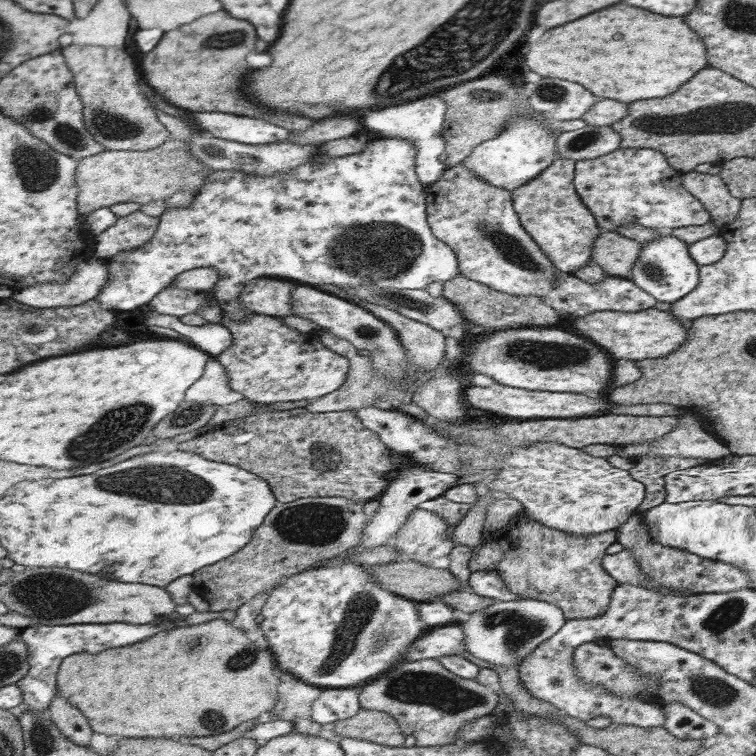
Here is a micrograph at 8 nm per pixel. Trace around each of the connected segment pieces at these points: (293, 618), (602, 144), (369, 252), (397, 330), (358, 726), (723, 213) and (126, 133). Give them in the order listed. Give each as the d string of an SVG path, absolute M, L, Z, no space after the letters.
M345 563L345 565L335 565L335 567L317 567L311 569L311 571L305 571L304 569L288 577L283 582L283 585L271 590L265 604L261 607L260 614L263 616L263 619L258 626L261 630L260 635L267 638L267 649L275 656L275 661L278 662L278 667L281 670L290 672L296 679L311 684L311 686L316 686L321 689L338 689L363 685L402 661L408 653L411 644L413 644L417 638L421 637L421 632L423 632L421 615L418 614L418 610L415 610L415 602L409 602L409 600L405 600L405 598L399 598L399 595L395 596L395 593L379 587L379 584L375 583L374 575L370 574L370 568L371 566L367 564Z
M585 125L554 137L558 158L583 160L595 158L619 148L619 135L610 127Z
M393 138L383 140L368 140L358 153L344 154L343 156L327 157L323 154L316 153L312 158L297 169L287 171L287 173L275 173L269 177L261 175L251 175L243 172L217 170L211 175L207 175L207 181L202 188L202 192L195 195L194 200L188 206L181 208L168 208L160 216L160 225L158 232L155 233L153 240L149 241L142 248L125 252L115 256L113 260L101 260L103 264L108 266L108 281L101 289L98 300L103 304L109 304L114 311L133 311L141 309L143 306L150 306L153 298L157 294L170 288L174 284L174 280L186 271L198 268L214 268L218 274L217 282L211 290L213 298L221 306L222 316L232 321L247 318L251 310L241 303L241 286L247 281L253 281L254 278L271 277L289 280L296 284L303 282L319 282L319 284L327 284L333 288L345 290L347 288L356 287L357 285L377 285L379 288L385 288L390 291L396 289L425 289L427 284L431 282L450 281L457 276L458 261L454 251L450 249L446 243L435 238L433 232L429 232L428 222L425 222L426 204L423 204L423 186L422 181L415 176L415 156L417 150L414 149L414 142L409 142L406 138Z
M349 297L349 302L354 302L364 308L363 310L367 310L375 318L382 320L392 328L397 340L405 350L409 363L429 369L440 364L446 346L445 337L438 330L429 325L409 320L393 310L369 304L358 298Z
M360 708L355 716L345 720L337 720L334 722L332 735L345 736L347 738L357 738L378 745L388 747L401 747L404 743L405 735L399 730L398 723L393 720L388 714L381 711L365 710Z
M690 171L682 173L682 186L685 187L710 214L710 222L720 230L738 216L741 200L729 194L721 178Z
M74 41L73 46L60 52L74 74L86 127L103 146L109 150L148 151L171 139L170 130L139 89L135 60L123 48L83 46Z

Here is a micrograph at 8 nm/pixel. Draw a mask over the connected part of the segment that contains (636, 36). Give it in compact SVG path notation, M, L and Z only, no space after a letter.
M625 4L597 10L587 18L547 30L533 42L523 60L525 70L581 84L593 96L633 102L675 92L705 66L701 38L681 18L665 18Z

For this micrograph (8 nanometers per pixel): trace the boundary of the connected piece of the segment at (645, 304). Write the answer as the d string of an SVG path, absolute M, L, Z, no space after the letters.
M561 273L558 276L557 285L550 292L547 292L545 300L551 302L555 310L565 315L575 317L587 316L587 314L599 313L602 311L633 313L647 310L653 307L656 298L647 294L630 278L603 277L599 282L586 283L578 279L574 274Z

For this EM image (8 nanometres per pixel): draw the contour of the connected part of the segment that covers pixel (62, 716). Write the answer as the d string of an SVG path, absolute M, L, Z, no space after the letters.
M57 690L57 696L49 709L55 724L73 742L81 746L91 746L91 738L93 738L91 724L87 722L85 714L81 710L77 710L67 697L59 693L59 690Z

